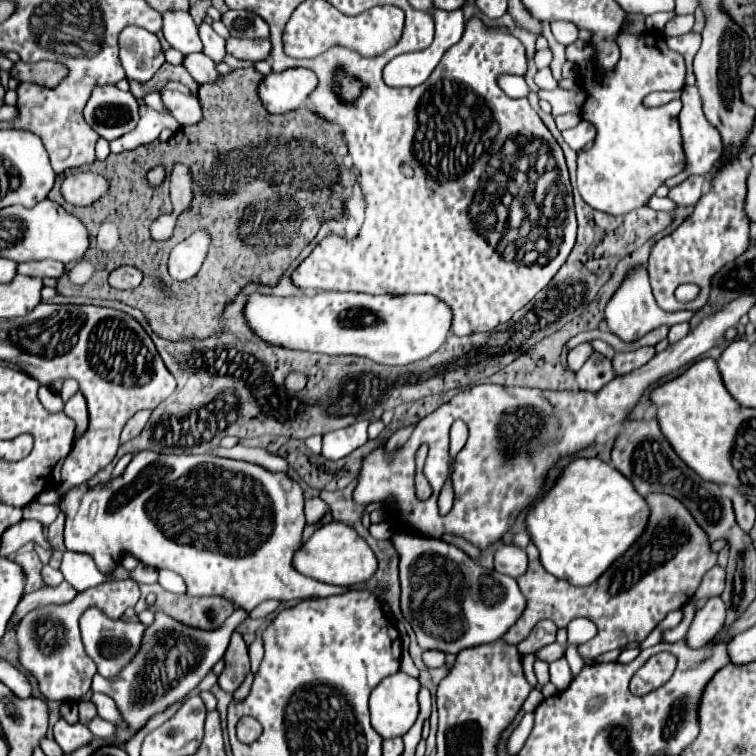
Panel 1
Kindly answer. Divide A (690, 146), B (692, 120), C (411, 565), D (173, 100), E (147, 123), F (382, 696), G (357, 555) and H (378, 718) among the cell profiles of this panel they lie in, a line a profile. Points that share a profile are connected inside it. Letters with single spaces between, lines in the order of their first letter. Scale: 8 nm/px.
A B
C
D
E
F H
G

